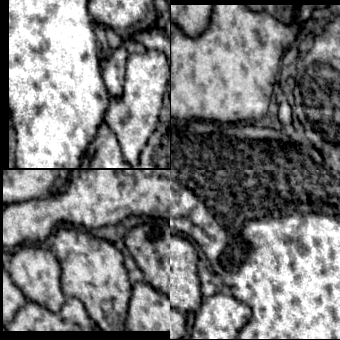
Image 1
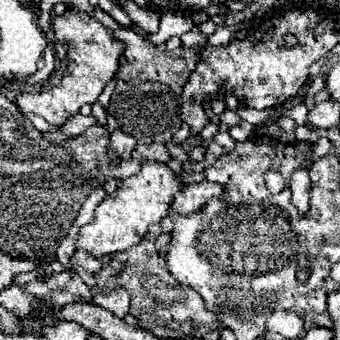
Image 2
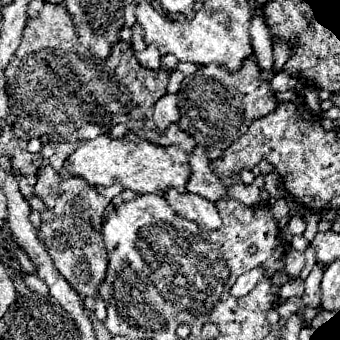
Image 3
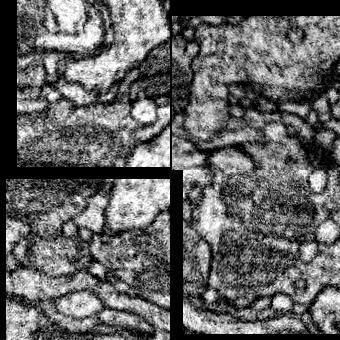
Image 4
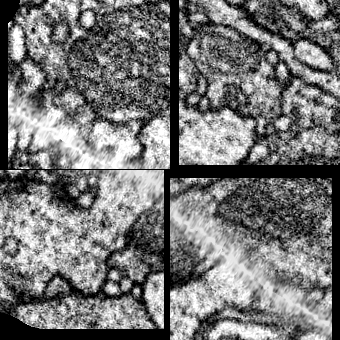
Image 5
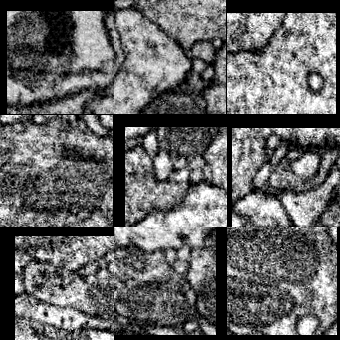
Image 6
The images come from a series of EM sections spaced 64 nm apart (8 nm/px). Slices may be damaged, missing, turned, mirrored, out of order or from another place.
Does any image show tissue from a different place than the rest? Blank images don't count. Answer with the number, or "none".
1

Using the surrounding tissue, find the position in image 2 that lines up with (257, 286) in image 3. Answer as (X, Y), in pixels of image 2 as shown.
(312, 194)

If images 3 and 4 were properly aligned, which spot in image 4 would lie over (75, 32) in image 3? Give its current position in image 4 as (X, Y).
(21, 128)

